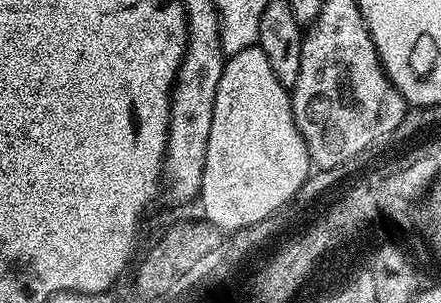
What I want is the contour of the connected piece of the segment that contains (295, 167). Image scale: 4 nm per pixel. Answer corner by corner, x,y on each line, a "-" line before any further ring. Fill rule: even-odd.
261,46
232,54
219,75
199,194
204,220
222,231
249,231
283,207
311,172
307,143
293,118
290,90
275,77

